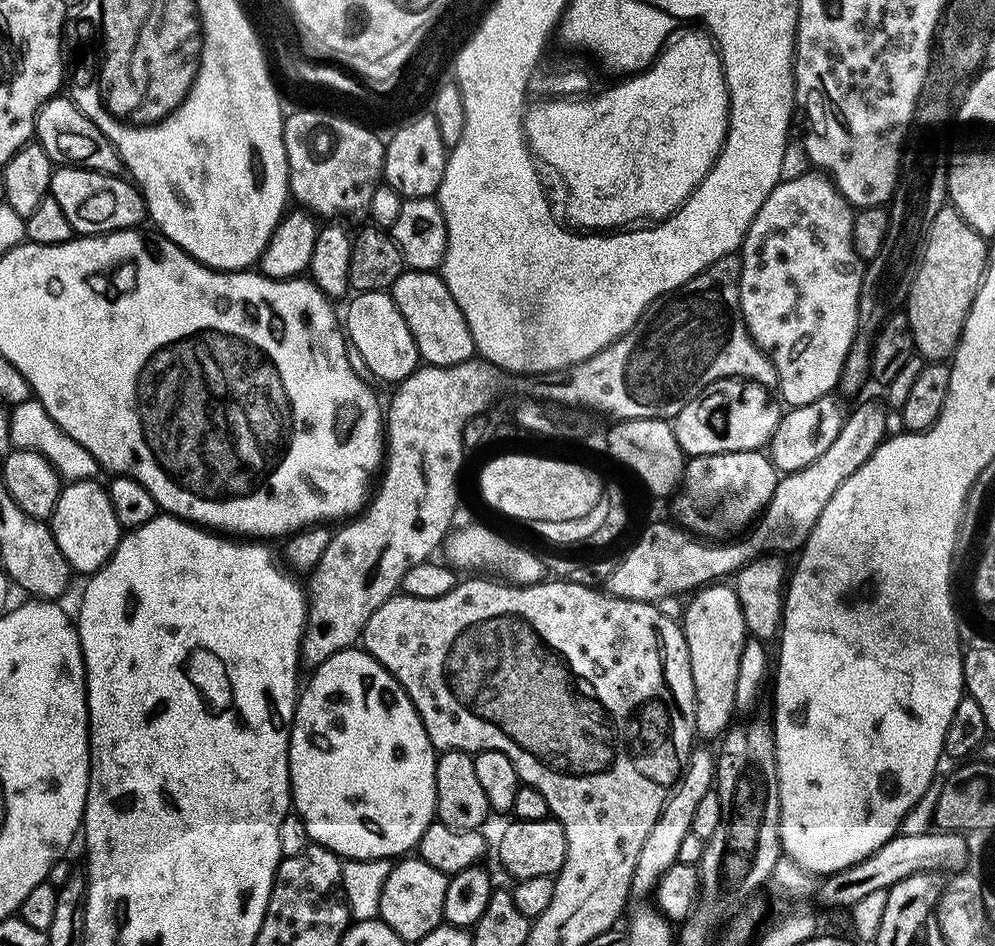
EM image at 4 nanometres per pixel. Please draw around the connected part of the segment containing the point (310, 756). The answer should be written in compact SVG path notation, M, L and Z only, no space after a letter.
M353 646L326 658L311 673L308 685L303 685L296 701L296 717L292 719L292 733L288 743L288 769L292 783L292 808L300 815L304 823L304 832L313 844L321 844L329 848L337 856L347 860L387 860L400 858L411 853L416 843L426 834L426 826L436 820L436 758L438 749L432 745L426 734L426 726L422 726L422 718L410 702L404 687L383 668L377 660L365 652L363 647Z

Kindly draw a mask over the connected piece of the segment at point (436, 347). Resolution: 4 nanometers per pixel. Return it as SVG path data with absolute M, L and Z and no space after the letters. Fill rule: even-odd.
M405 270L390 291L402 318L406 318L406 326L410 326L410 334L414 334L414 342L425 365L445 368L473 359L476 343L470 334L470 326L466 326L466 318L462 310L458 310L454 294L446 290L446 282L439 274Z

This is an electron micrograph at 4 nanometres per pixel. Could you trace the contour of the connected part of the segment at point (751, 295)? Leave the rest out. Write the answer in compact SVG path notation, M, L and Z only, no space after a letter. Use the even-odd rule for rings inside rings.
M807 171L789 180L781 179L770 190L738 249L741 262L738 312L752 340L775 366L779 375L778 392L789 407L809 405L839 385L842 366L856 334L857 300L865 270L852 245L852 205L825 173Z

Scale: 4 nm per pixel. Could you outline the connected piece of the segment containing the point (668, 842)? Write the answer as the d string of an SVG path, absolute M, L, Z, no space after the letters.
M693 747L692 754L688 758L676 787L668 793L668 801L664 803L662 814L658 814L658 822L654 822L654 827L650 829L646 842L642 842L642 851L638 854L638 862L634 866L632 875L633 893L651 893L662 878L662 874L666 874L670 866L677 864L678 850L682 846L682 841L686 839L686 834L692 832L698 801L706 793L713 791L715 778L716 758L713 749Z

